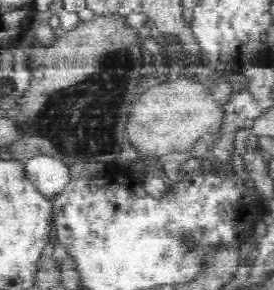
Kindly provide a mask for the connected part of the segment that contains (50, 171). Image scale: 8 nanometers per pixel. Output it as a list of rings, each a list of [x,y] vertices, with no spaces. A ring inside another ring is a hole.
[[[38,153],[23,161],[26,177],[37,187],[39,192],[56,197],[70,181],[69,170],[61,160],[51,158],[49,154]]]

